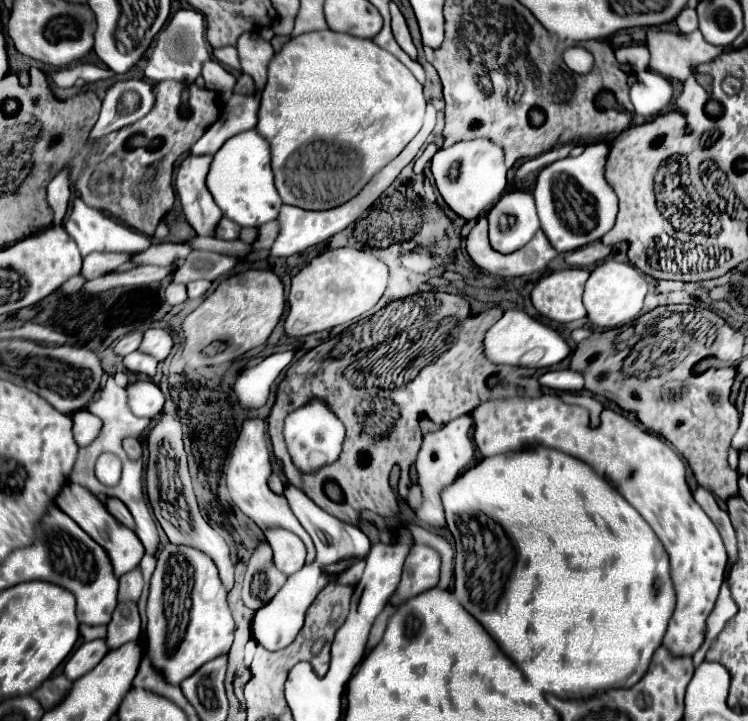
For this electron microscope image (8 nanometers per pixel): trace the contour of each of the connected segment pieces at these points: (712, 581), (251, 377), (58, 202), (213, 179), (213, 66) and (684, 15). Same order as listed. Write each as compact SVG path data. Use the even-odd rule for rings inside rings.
M554 394L486 400L470 416L474 420L474 442L484 458L520 450L526 444L542 444L566 452L590 464L642 514L670 554L670 572L678 598L662 644L674 656L692 656L704 642L706 618L724 582L728 556L716 526L692 498L682 456L658 436L610 408L600 414L600 428L592 430L588 410L568 406Z
M293 351L278 352L270 355L254 368L244 370L234 384L234 392L240 402L240 408L242 410L262 408L270 396L270 386L291 363L293 357Z
M64 166L46 186L48 188L48 202L54 210L54 224L60 226L62 218L66 214L68 208L68 200L70 200L70 166Z
M246 130L226 140L226 144L214 154L206 184L222 214L240 226L260 226L274 220L280 212L282 200L274 188L270 146L256 130Z
M210 60L204 64L202 68L202 76L206 80L206 88L208 90L216 90L216 92L226 92L226 90L234 90L236 86L236 76L232 76L220 62Z
M684 8L678 14L676 24L678 24L678 30L682 30L682 32L694 32L698 28L696 26L696 10L694 8Z

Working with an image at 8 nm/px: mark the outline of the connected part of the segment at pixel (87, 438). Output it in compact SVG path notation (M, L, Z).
M86 410L74 412L72 422L74 422L72 434L74 434L74 440L76 440L78 446L88 446L100 432L100 418L92 416Z

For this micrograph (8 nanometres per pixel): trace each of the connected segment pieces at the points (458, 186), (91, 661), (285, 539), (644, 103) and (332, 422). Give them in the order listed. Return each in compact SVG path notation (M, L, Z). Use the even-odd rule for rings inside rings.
M466 140L454 144L452 148L438 150L432 158L432 176L446 204L464 220L486 214L502 196L508 184L502 150L490 140Z
M92 640L90 644L82 644L78 648L78 652L74 652L70 656L70 660L64 666L64 674L68 676L68 680L78 680L84 674L88 674L92 668L96 668L96 664L108 654L108 646L106 640Z
M268 528L264 530L264 536L274 552L274 564L280 572L290 576L304 566L306 548L296 538L296 534L282 530L282 528Z
M652 70L638 72L638 82L630 88L630 100L636 108L636 114L642 118L660 116L674 100L674 86L668 78Z
M312 398L302 408L290 412L284 420L284 440L288 446L288 454L294 462L294 466L302 474L312 474L320 470L322 466L334 464L342 452L342 442L346 436L346 428L340 422L340 418L334 414L334 410L318 398Z

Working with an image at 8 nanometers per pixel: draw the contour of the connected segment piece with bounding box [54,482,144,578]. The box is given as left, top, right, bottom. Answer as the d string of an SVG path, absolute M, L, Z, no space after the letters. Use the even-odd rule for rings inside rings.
M66 482L64 488L60 488L60 492L56 494L54 504L56 504L64 514L68 514L94 542L98 542L98 544L108 552L108 556L110 556L110 560L112 560L112 566L114 566L116 578L120 578L122 574L130 572L132 568L136 568L136 566L140 564L140 560L142 560L142 556L144 556L144 546L142 546L142 542L138 540L138 536L136 536L130 528L126 528L124 524L120 524L120 522L106 510L106 506L104 506L92 492L88 492L84 486Z

